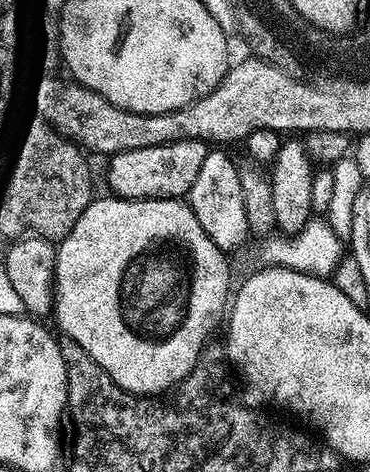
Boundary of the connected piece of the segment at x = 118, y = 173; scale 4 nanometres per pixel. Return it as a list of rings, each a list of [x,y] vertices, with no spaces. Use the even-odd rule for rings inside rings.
[[[180,140],[172,144],[160,144],[156,148],[120,152],[109,159],[110,171],[106,178],[114,189],[111,191],[119,198],[182,198],[189,195],[204,164],[207,149],[207,143]]]

